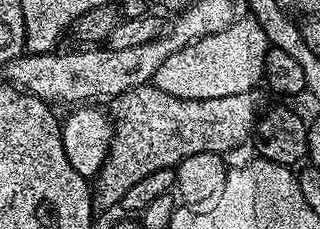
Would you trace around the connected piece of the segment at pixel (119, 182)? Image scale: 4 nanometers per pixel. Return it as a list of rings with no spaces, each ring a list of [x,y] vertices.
[[[137,86],[113,99],[113,142],[93,179],[92,205],[95,211],[110,210],[133,186],[138,186],[149,174],[178,163],[194,153],[228,155],[241,142],[251,141],[258,125],[262,106],[261,89],[243,94],[226,94],[222,98],[177,98],[159,86]]]

